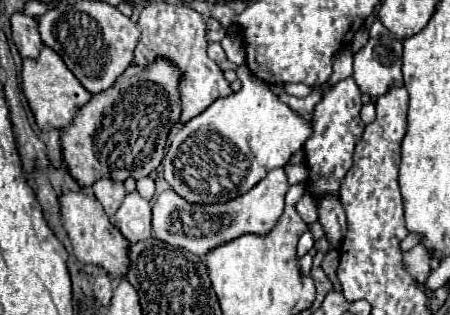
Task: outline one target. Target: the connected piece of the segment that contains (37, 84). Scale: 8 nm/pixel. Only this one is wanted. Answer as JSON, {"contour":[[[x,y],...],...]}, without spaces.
{"contour":[[[44,46],[40,50],[38,58],[26,58],[24,60],[24,66],[22,66],[22,90],[24,90],[24,96],[26,96],[32,112],[34,112],[36,124],[44,132],[50,132],[52,128],[64,130],[66,126],[70,126],[70,122],[74,120],[74,114],[78,114],[78,110],[86,102],[90,102],[90,98],[92,98],[92,94],[68,70],[64,60],[54,50],[50,50],[48,46]]]}

